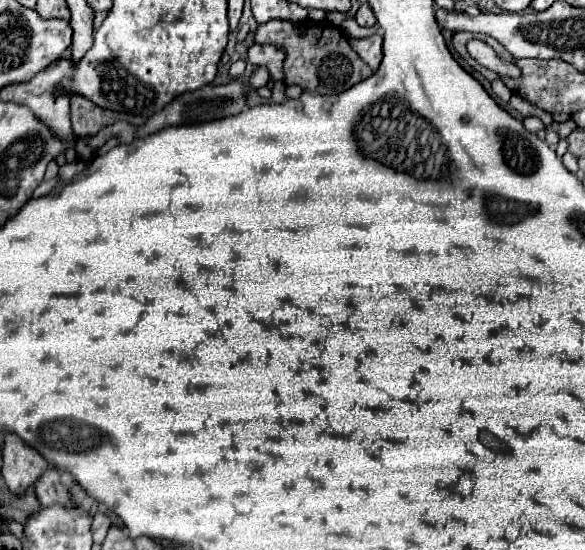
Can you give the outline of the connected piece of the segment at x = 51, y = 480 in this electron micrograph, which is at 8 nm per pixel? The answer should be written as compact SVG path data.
M55 466L47 468L45 474L41 478L37 478L33 488L35 488L35 494L43 506L49 506L49 504L65 504L67 506L67 504L71 504L69 488L63 486L61 472Z

